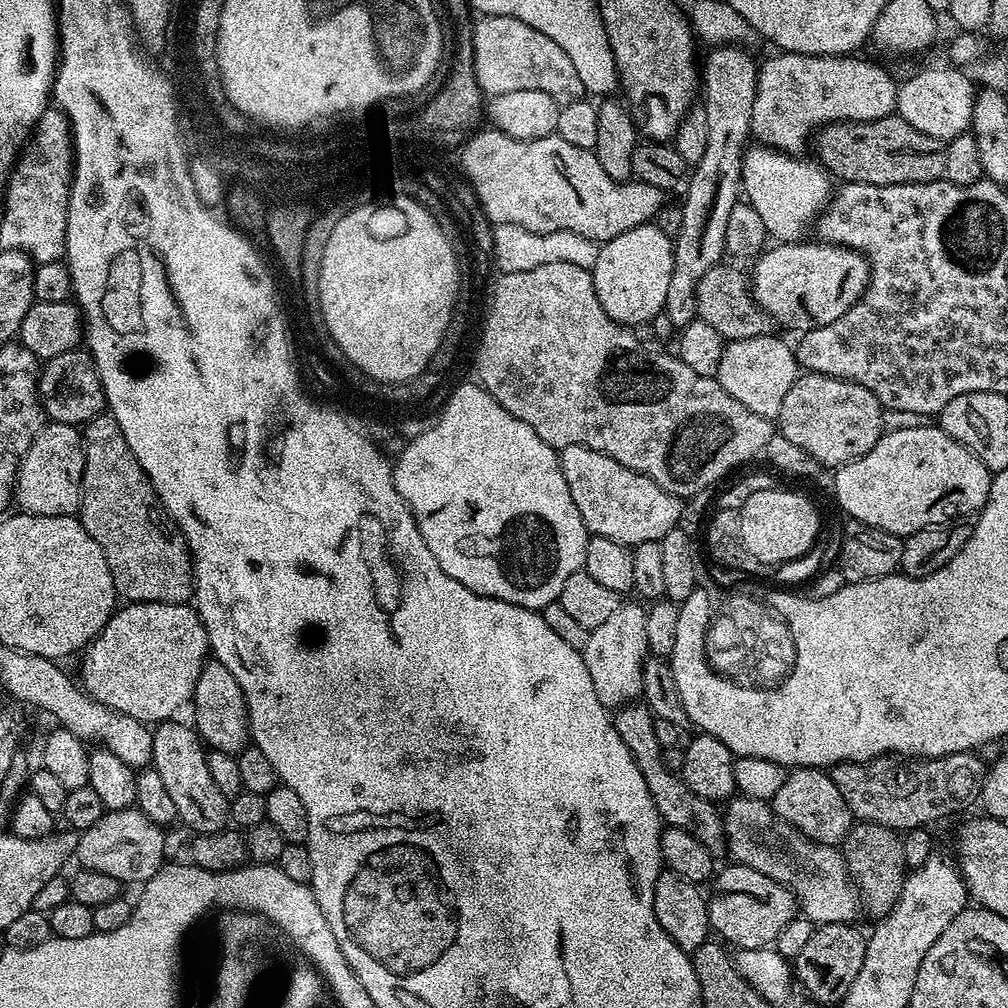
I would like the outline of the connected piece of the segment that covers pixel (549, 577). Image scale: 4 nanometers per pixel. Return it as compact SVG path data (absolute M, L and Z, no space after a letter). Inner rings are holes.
M476 388L460 389L455 399L448 405L448 411L444 413L444 419L440 421L439 427L436 427L435 431L428 432L427 436L421 437L408 448L404 458L393 467L392 477L398 494L404 499L406 506L410 506L418 522L418 530L422 538L426 538L426 546L430 546L430 554L438 558L438 566L442 566L442 570L446 570L450 578L462 582L462 586L477 592L479 596L488 596L491 600L505 600L523 608L542 610L548 604L559 601L562 586L566 586L566 578L570 578L570 574L581 571L584 567L590 533L582 522L582 514L578 514L578 506L574 506L574 498L570 498L570 486L566 486L557 449L542 442L542 438L538 438L538 434L534 434L534 430L526 426L526 422L514 418L510 410L501 411L501 408L493 404L488 396L476 391Z

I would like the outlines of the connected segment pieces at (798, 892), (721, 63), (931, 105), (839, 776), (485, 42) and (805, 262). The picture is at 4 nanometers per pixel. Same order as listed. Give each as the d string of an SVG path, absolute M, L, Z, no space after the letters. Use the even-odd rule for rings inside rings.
M737 795L727 801L722 812L724 818L724 839L727 851L732 852L731 859L737 864L745 864L766 878L774 878L784 884L796 895L796 902L803 919L813 924L852 924L855 916L862 912L862 893L855 880L848 872L844 853L839 847L830 844L819 844L804 836L794 826L790 826L772 809L771 803L755 800L749 796Z
M716 46L702 60L702 106L706 110L707 141L702 162L691 169L686 181L688 193L680 208L682 230L674 237L674 270L666 290L664 313L670 318L673 329L679 330L698 318L696 291L706 278L706 270L725 259L726 221L730 210L738 206L742 196L742 166L746 145L752 136L752 115L758 82L758 64L752 61L749 49L744 46Z
M956 66L948 68L924 68L916 72L905 84L896 89L896 112L930 138L947 142L958 134L969 131L972 126L972 98L974 87L967 71Z
M971 751L927 758L889 754L853 764L833 764L830 775L857 821L911 830L928 828L975 805L980 798L985 771L985 761Z
M480 16L472 30L472 49L478 86L489 97L516 90L540 90L563 106L585 95L582 78L574 70L574 62L566 58L566 50L546 38L546 34L534 30L534 26L518 22L518 18Z
M823 242L773 243L755 257L750 271L752 296L777 325L803 334L846 314L868 289L868 262L862 252Z

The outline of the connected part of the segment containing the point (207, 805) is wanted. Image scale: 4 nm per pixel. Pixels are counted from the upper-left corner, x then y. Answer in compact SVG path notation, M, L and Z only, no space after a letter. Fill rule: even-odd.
M179 719L165 720L155 725L152 733L151 767L162 774L162 783L166 786L170 798L174 801L179 823L193 828L193 833L218 832L229 823L229 797L214 786L214 778L210 778L210 766L206 745L200 739L200 733L191 723L179 724Z

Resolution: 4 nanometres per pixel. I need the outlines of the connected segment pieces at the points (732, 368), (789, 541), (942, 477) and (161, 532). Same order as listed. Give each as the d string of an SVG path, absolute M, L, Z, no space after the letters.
M776 334L729 340L722 350L722 362L718 364L715 379L730 394L730 398L738 398L746 410L754 410L754 414L769 418L779 417L782 401L794 386L796 377L801 375L802 369L796 363L793 345L779 340Z
M760 488L745 498L744 505L739 505L738 511L742 526L742 542L750 550L750 554L754 554L758 562L763 564L777 566L792 559L802 558L821 539L820 512L800 492L791 492L788 488Z
M939 426L884 432L879 442L857 460L835 469L836 504L848 520L886 530L901 538L912 536L927 524L946 524L979 513L988 501L993 473L966 446L962 446Z
M110 414L95 416L83 425L84 437L84 486L80 494L78 519L82 527L102 546L117 593L128 602L162 602L187 604L194 596L192 579L192 554L180 528L164 508L160 496L152 488L150 478L138 466L134 450L126 446L126 438L116 419Z

